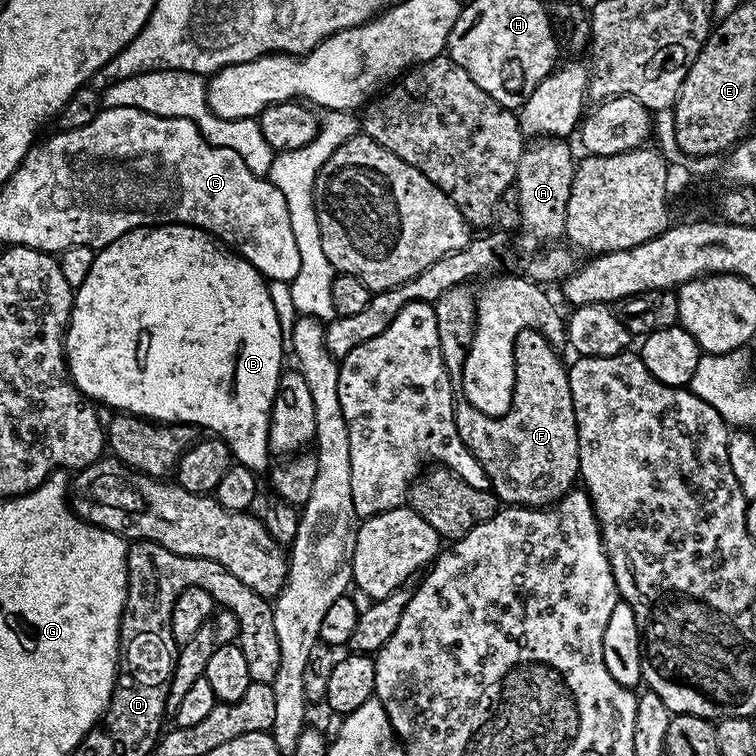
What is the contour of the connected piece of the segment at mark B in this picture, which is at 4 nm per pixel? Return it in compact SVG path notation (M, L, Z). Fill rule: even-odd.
M153 224L146 228L135 228L99 249L93 256L96 257L93 258L84 281L75 289L72 316L64 333L64 359L68 361L68 374L76 384L76 389L97 405L105 404L108 408L116 408L112 410L120 414L143 416L146 420L165 424L190 424L200 430L209 428L212 431L209 433L228 443L235 463L246 466L257 474L267 473L270 468L268 414L276 397L284 352L286 356L286 340L285 337L284 340L280 337L280 316L268 293L269 281L260 275L260 271L250 261L192 224Z

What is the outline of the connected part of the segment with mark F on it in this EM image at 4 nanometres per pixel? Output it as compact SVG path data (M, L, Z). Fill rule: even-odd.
M521 328L515 333L516 349L513 350L512 356L510 352L510 360L516 363L516 384L511 385L511 404L509 412L502 414L501 417L488 417L484 413L480 413L467 401L464 395L457 395L454 400L454 411L456 414L456 429L462 438L462 442L470 450L470 454L474 454L474 458L478 458L478 462L482 466L482 470L486 470L488 482L491 491L496 493L497 501L503 502L508 506L523 506L525 508L546 508L555 505L568 492L573 491L574 485L577 483L580 475L580 459L578 458L578 430L576 429L576 419L574 418L574 402L570 394L570 382L568 381L568 368L566 364L560 361L561 353L552 347L552 343L544 337L540 332L536 332L532 328Z

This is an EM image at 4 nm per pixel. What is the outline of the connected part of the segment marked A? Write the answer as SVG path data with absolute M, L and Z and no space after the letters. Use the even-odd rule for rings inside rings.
M540 138L525 147L518 162L516 182L518 206L520 207L520 228L528 231L540 242L556 242L564 236L566 206L570 202L570 186L578 163L572 157L572 148L564 138Z

